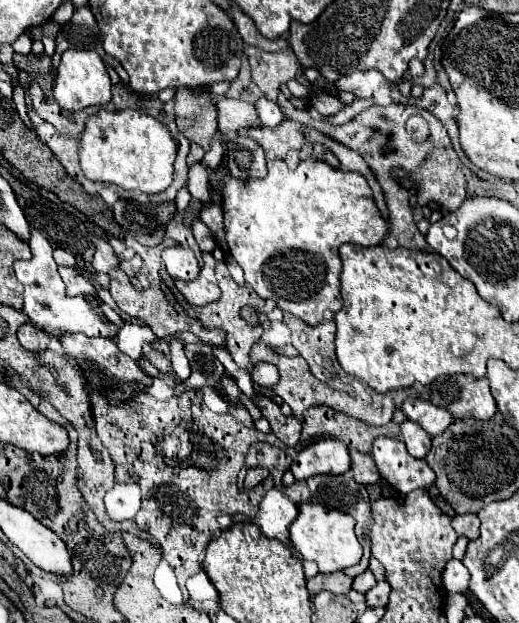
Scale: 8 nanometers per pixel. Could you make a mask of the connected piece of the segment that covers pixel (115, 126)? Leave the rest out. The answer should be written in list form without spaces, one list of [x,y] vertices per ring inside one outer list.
[[[100,109],[88,117],[78,153],[80,167],[90,181],[114,183],[122,189],[138,189],[148,195],[162,193],[172,183],[176,143],[170,131],[158,119],[134,109],[116,113]]]

